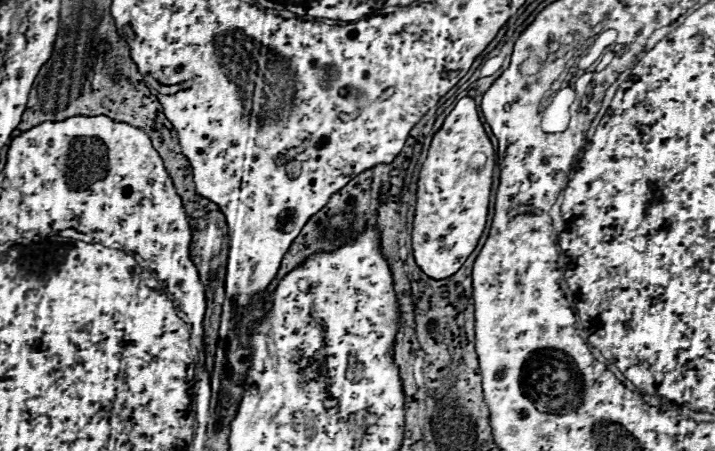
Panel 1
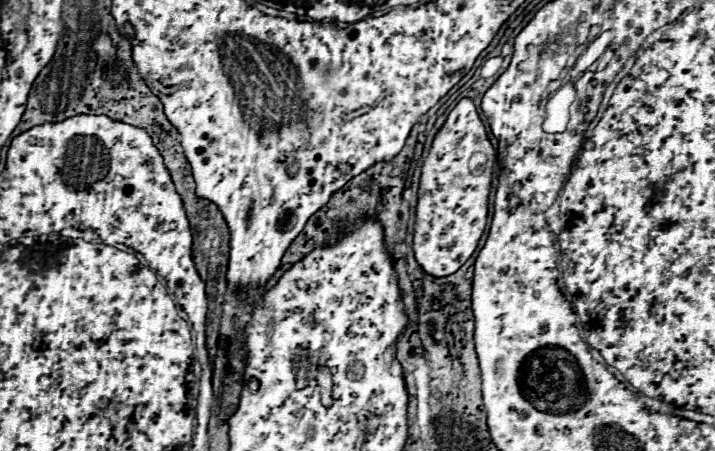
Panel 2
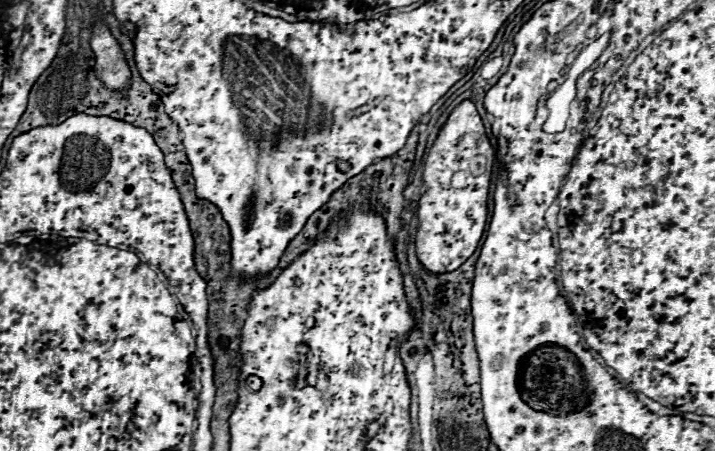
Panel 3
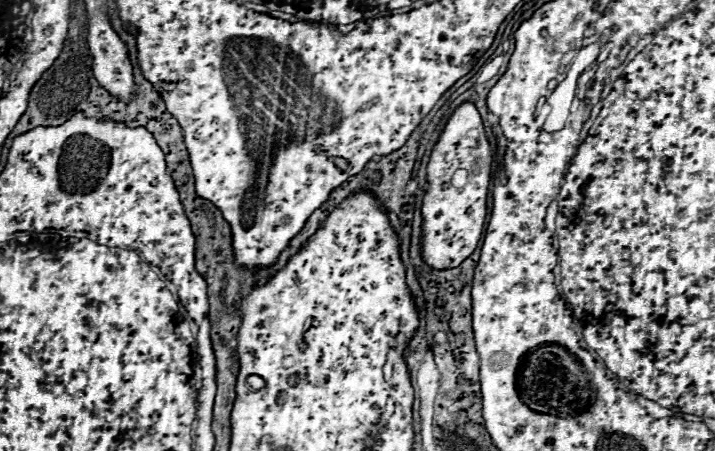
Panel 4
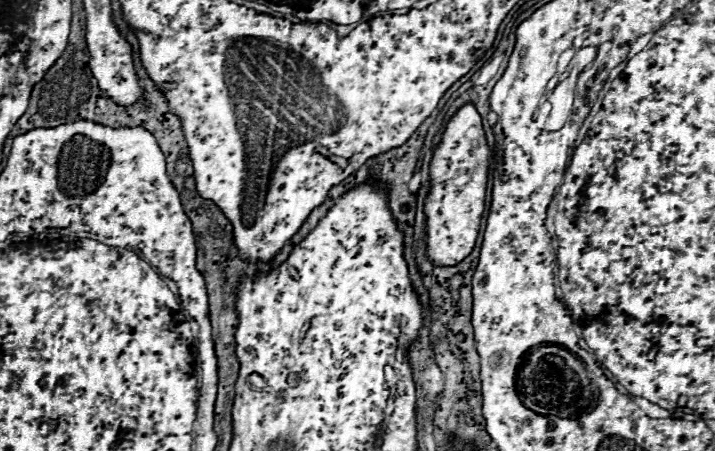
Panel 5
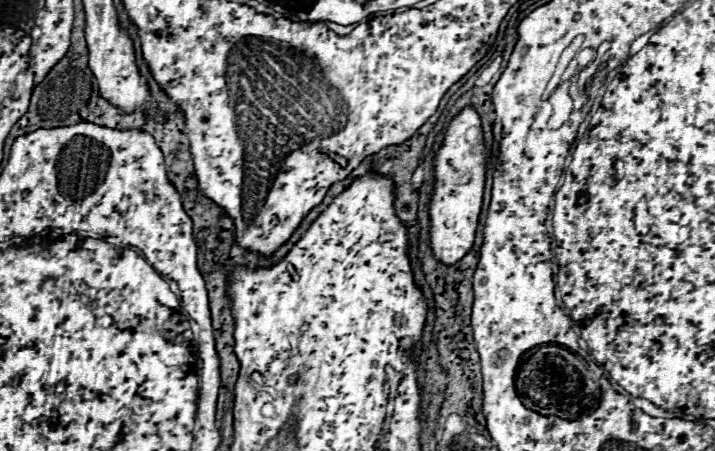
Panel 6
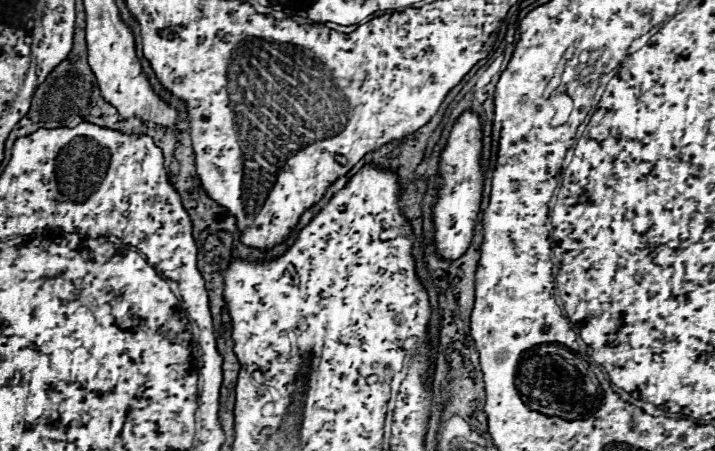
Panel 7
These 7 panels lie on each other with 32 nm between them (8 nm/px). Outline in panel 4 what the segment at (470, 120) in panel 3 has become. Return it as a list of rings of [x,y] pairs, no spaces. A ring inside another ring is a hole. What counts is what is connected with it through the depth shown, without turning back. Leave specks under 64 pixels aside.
[[[464,102],[450,116],[444,132],[440,134],[438,144],[434,146],[434,150],[430,154],[430,162],[426,168],[428,190],[422,200],[422,218],[424,218],[422,256],[432,268],[438,268],[438,270],[456,268],[474,252],[478,238],[482,234],[484,218],[486,218],[486,194],[488,194],[488,180],[490,180],[490,164],[492,164],[492,148],[484,134],[480,114],[472,102]]]

